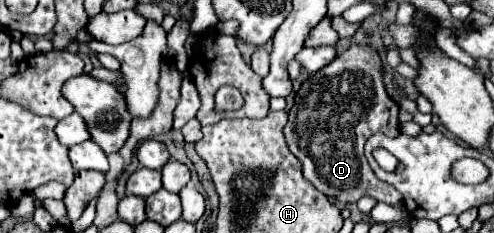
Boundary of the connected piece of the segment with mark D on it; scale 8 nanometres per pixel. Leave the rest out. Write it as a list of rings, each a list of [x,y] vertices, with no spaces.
[[[352,45],[302,83],[294,97],[284,135],[290,151],[302,161],[304,177],[324,195],[338,203],[356,203],[368,195],[376,201],[398,205],[402,203],[400,193],[374,177],[364,157],[364,143],[370,135],[386,133],[388,137],[396,137],[400,133],[400,121],[396,121],[398,109],[398,103],[388,97],[382,85],[378,53],[366,45]]]

